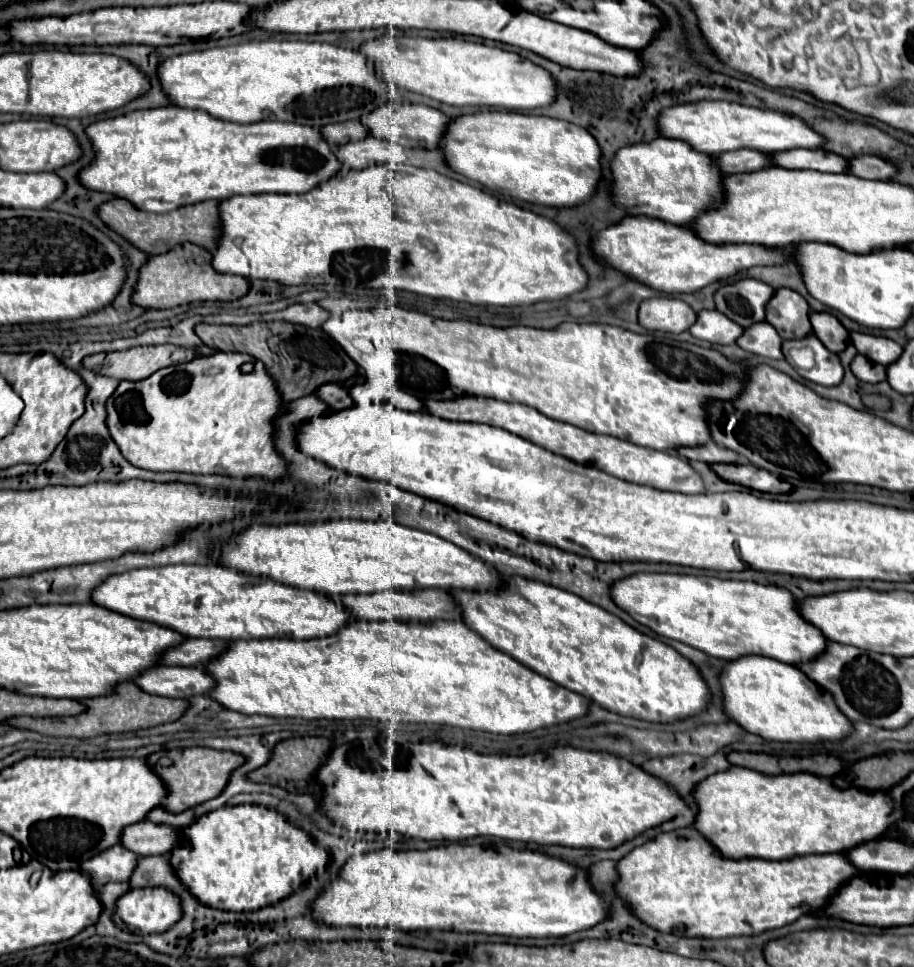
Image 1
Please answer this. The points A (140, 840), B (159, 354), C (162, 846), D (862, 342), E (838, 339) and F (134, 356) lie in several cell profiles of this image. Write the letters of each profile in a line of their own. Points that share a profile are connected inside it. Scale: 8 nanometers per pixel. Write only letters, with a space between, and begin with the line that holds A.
A C
B F
D
E

